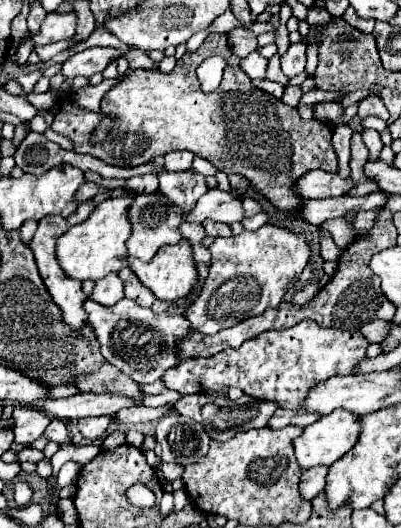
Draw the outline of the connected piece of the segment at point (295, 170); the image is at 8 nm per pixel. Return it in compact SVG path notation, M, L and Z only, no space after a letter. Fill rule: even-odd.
M210 34L204 44L196 52L184 54L176 68L172 72L160 72L160 70L134 70L128 72L126 78L114 86L100 104L100 112L90 112L84 108L74 106L72 100L64 100L60 104L60 110L54 116L52 130L58 134L68 136L74 142L74 150L80 154L90 154L94 158L100 158L102 162L108 162L112 166L140 166L148 164L158 156L164 156L174 150L190 150L196 156L206 158L212 162L220 172L226 174L240 174L246 178L268 202L272 202L280 212L286 212L292 220L296 214L300 214L302 208L302 194L296 192L296 182L310 170L324 170L324 172L336 172L338 160L332 150L332 128L326 122L318 120L302 120L298 110L292 106L286 106L282 100L262 92L254 90L250 84L250 78L244 72L234 72L232 66L226 66L224 78L218 86L218 90L204 94L200 90L200 82L196 78L198 64L208 56L222 56L228 58L232 54L228 46L228 38L224 34ZM114 114L118 118L118 138L104 140L102 144L92 144L92 134L96 126L100 124L102 116Z

